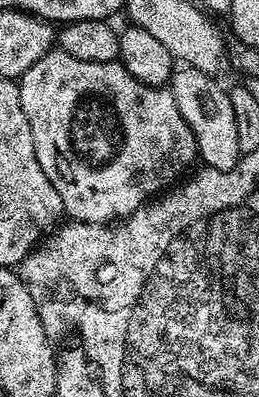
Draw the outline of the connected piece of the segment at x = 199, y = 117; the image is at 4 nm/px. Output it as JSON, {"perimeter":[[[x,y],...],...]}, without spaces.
{"perimeter":[[[182,65],[175,70],[168,89],[174,94],[176,107],[180,109],[188,129],[192,129],[198,146],[197,158],[203,159],[209,170],[227,171],[238,164],[242,150],[236,141],[236,116],[232,113],[229,90],[225,86],[222,88],[218,82],[213,75]]]}

